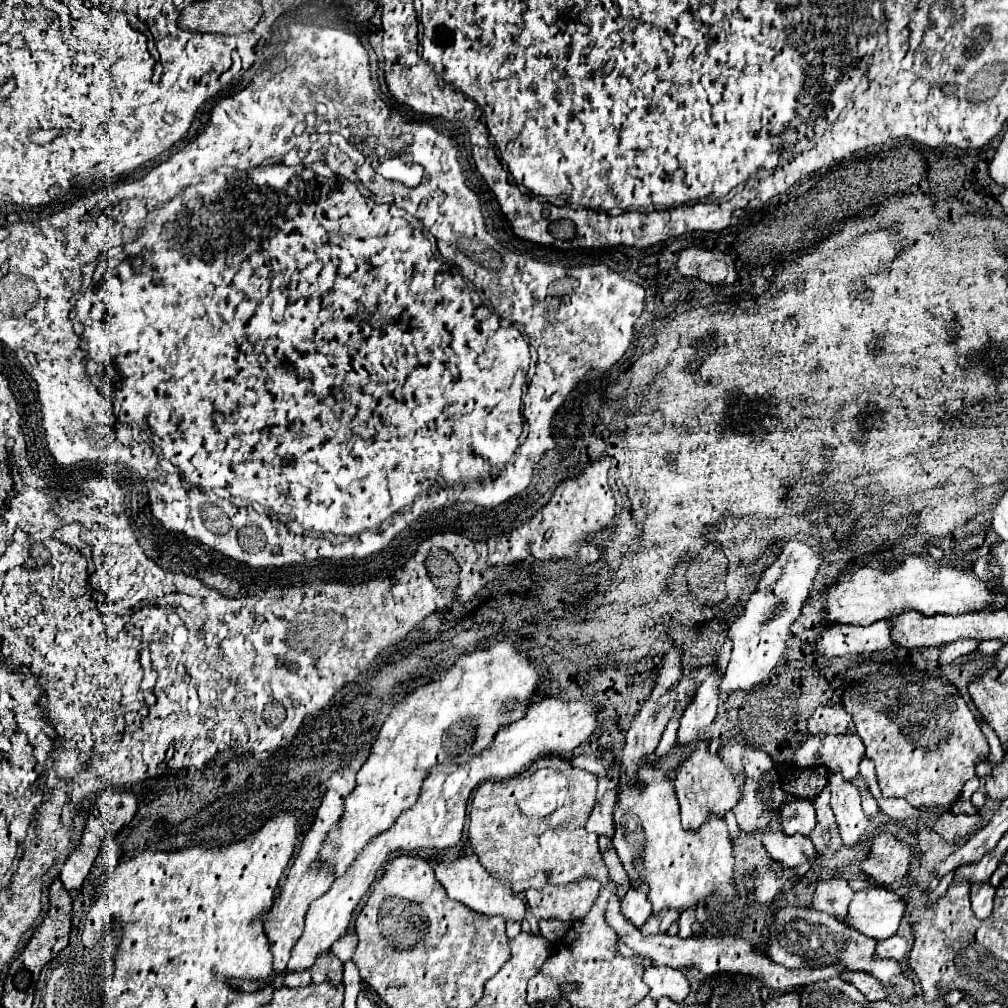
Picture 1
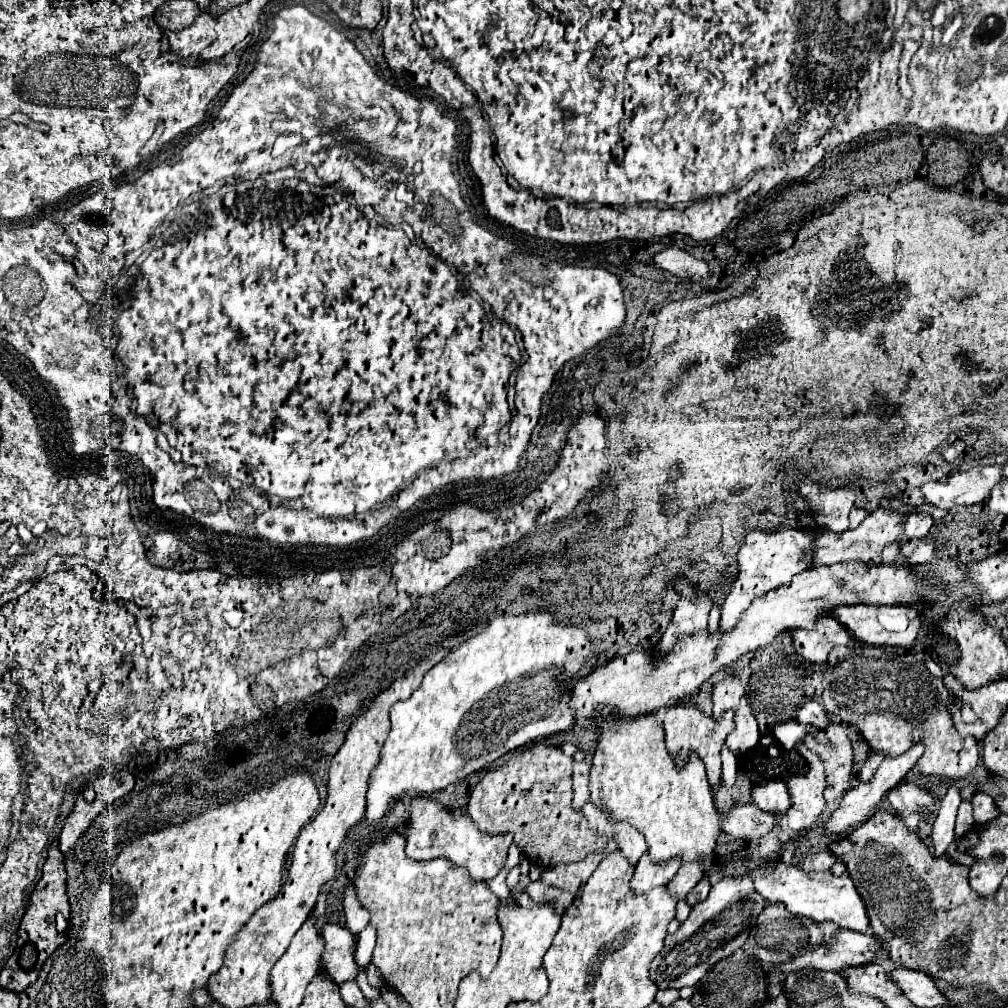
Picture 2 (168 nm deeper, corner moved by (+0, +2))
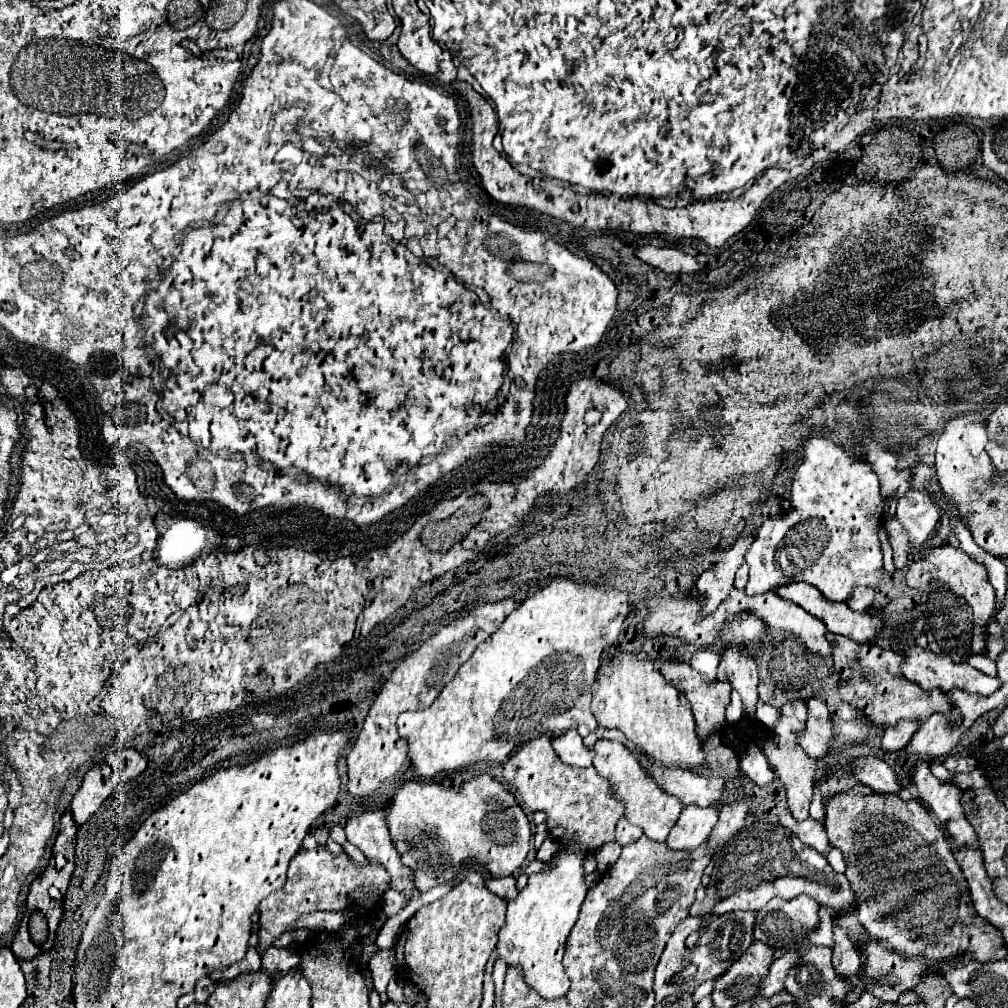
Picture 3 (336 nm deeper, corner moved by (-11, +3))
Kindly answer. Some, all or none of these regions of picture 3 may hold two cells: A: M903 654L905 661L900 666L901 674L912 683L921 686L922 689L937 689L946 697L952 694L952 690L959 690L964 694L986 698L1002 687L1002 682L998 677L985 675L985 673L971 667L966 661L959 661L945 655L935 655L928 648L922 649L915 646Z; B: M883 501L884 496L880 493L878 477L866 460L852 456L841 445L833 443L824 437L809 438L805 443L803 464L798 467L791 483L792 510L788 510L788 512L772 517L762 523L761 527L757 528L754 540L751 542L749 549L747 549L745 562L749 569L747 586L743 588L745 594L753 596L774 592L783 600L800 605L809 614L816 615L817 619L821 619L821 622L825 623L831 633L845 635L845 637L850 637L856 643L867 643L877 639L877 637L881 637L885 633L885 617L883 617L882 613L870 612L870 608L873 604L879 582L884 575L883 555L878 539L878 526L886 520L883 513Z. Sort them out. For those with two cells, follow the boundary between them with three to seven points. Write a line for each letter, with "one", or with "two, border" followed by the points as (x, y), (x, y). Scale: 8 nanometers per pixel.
A: one
B: two, border (774, 591), (779, 585), (804, 581), (828, 598), (841, 600), (854, 610), (869, 610)

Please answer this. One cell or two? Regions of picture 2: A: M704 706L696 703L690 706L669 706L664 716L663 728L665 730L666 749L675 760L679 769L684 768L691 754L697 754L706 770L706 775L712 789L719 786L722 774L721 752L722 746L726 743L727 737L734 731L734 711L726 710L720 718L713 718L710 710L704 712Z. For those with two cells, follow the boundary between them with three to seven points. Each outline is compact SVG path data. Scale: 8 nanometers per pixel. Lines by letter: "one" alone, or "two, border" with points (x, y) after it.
A: one

